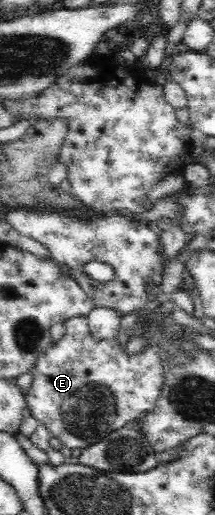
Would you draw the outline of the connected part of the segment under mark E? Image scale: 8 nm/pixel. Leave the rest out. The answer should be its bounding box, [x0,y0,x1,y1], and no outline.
[25,315,165,450]

